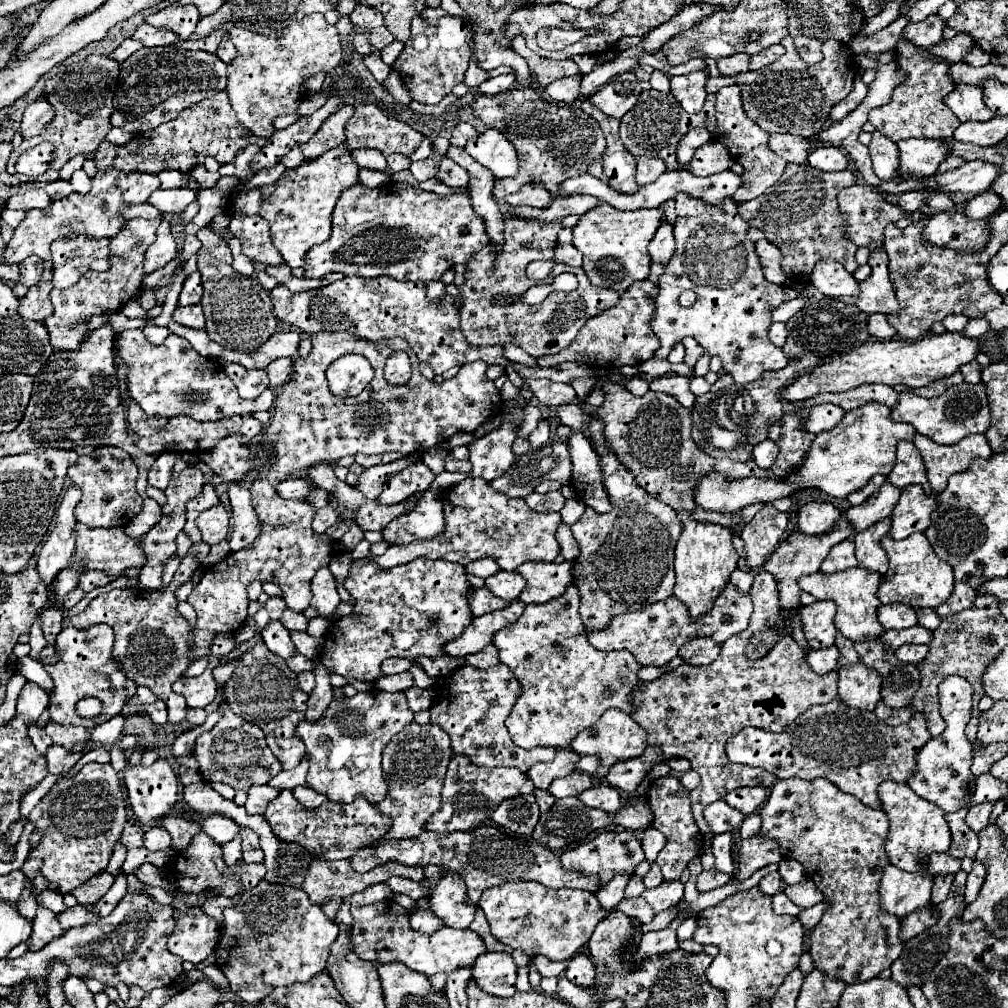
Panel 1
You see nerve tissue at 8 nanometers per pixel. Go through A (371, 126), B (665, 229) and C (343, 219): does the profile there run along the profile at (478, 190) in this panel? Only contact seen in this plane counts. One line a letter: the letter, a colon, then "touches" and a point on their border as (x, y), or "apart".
A: apart
B: apart
C: touches (480, 215)

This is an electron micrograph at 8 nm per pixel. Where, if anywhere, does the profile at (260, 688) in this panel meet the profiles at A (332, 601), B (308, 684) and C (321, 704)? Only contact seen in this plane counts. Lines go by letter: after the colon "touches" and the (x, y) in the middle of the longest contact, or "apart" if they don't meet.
A: apart
B: touches (300, 686)
C: touches (307, 706)

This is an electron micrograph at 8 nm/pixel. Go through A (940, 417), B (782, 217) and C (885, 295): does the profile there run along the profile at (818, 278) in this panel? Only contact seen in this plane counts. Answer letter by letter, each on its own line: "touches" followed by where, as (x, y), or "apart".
A: apart
B: touches (831, 258)
C: touches (854, 294)

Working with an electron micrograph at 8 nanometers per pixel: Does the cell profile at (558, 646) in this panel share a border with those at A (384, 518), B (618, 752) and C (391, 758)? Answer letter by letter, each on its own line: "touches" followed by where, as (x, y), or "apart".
A: apart
B: touches (597, 721)
C: apart

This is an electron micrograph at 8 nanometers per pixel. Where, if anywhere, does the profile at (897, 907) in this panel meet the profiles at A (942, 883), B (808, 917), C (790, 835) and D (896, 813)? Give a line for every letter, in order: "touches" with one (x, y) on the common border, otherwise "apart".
A: touches (931, 890)
B: apart
C: touches (879, 895)
D: touches (905, 869)

